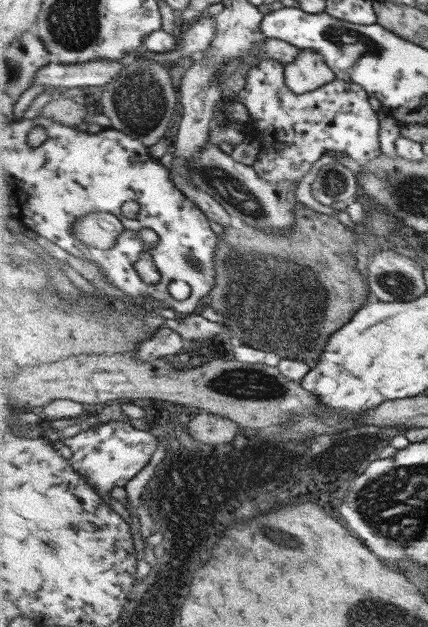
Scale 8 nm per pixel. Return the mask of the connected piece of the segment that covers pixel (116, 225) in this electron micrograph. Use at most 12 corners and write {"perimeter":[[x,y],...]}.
{"perimeter":[[92,211],[72,227],[76,238],[102,250],[114,248],[123,219]]}

